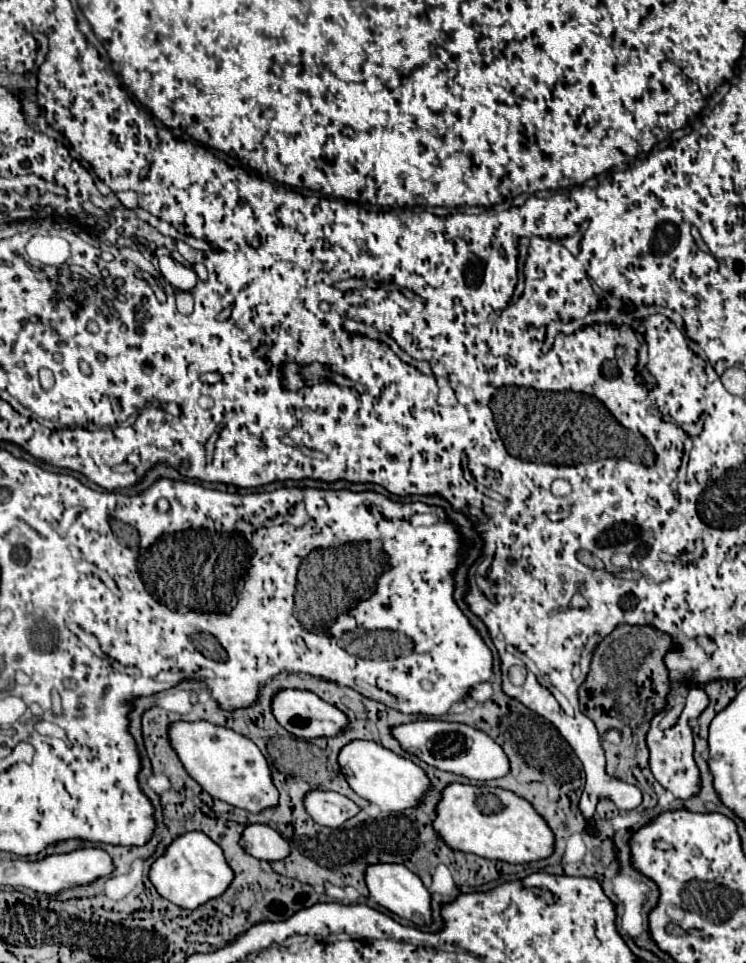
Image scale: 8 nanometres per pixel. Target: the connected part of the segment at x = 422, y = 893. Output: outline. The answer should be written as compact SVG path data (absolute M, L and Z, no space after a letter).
M373 863L365 867L365 883L367 889L371 893L371 897L383 905L385 909L389 909L391 913L403 917L403 919L411 919L417 925L427 925L431 923L431 907L429 907L429 891L423 887L421 879L411 873L407 867L399 865L399 863Z

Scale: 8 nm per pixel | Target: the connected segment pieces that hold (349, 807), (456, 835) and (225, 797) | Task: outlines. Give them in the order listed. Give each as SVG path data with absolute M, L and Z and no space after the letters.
M311 789L305 793L303 807L315 823L325 827L339 827L359 811L359 807L345 795L319 789Z
M449 783L441 791L441 799L435 805L435 819L433 829L441 837L441 841L451 847L453 851L473 853L493 861L507 861L507 863L529 863L539 861L551 855L553 849L553 835L547 823L535 813L529 801L517 797L511 791L493 787L493 795L497 795L501 809L499 813L485 815L475 805L475 795L485 793L485 787L473 787L463 783Z
M175 721L167 731L167 739L185 771L211 797L251 813L259 813L263 807L275 805L277 791L271 783L269 763L251 739L209 721Z

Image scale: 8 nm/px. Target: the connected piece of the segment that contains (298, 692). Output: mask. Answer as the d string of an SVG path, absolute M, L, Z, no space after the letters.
M281 689L279 693L275 693L273 701L271 701L271 711L273 711L273 717L277 719L277 723L285 731L289 731L301 739L331 737L331 735L337 735L347 725L347 717L343 715L343 711L325 703L315 693L303 691L303 689Z

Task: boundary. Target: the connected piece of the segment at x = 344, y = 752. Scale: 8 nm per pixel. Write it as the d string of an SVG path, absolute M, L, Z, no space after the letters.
M355 739L341 747L337 755L337 763L341 771L345 773L345 779L349 787L369 803L377 805L383 811L401 811L407 807L415 807L423 795L423 791L429 789L429 779L425 777L423 769L415 765L411 759L399 757L393 751L387 751L385 747L379 747L377 743Z

